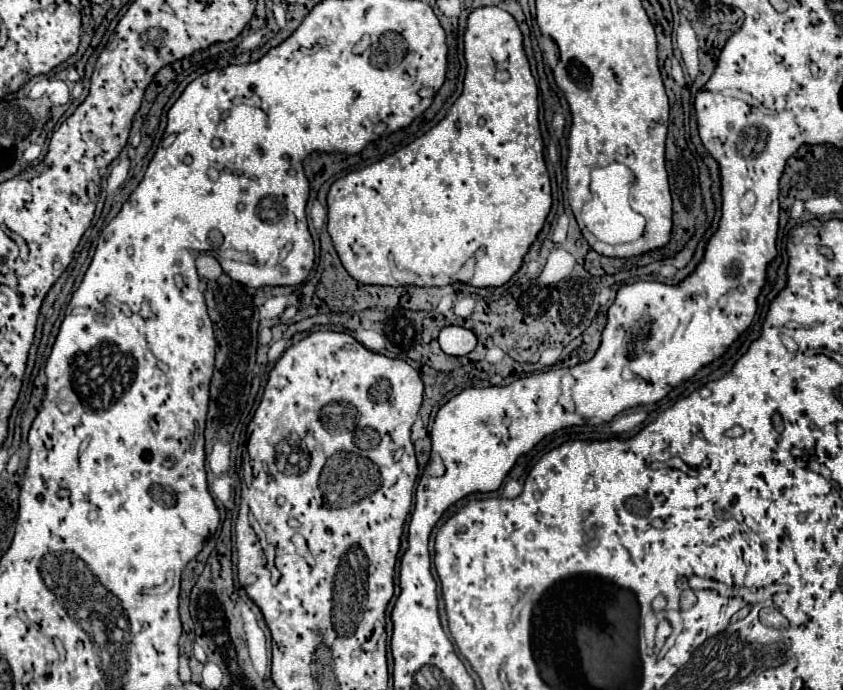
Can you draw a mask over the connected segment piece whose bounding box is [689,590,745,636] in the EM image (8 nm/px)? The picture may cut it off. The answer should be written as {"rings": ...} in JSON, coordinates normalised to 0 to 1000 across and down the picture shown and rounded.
{"rings":[[[846,855],[824,857],[827,875],[817,884],[822,887],[824,899],[834,899],[834,916],[839,922],[848,922],[858,916],[865,907],[867,893],[884,880],[884,872],[879,867],[861,867],[851,864]]]}

